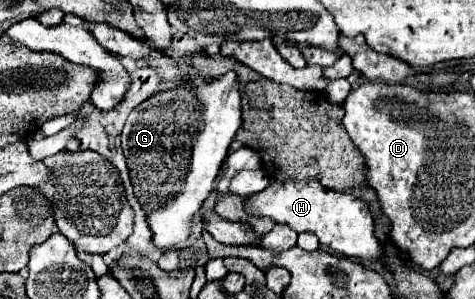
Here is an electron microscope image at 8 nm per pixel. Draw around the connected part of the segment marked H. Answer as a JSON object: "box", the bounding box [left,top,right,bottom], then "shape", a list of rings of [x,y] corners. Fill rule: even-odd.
{"box":[245,180,385,262],"shape":[[[287,180],[285,184],[271,182],[263,192],[245,198],[245,212],[251,216],[269,216],[273,222],[285,224],[299,234],[311,232],[319,238],[319,244],[349,258],[381,262],[385,256],[381,242],[373,236],[369,208],[365,208],[355,196],[321,188],[317,180]]]}

